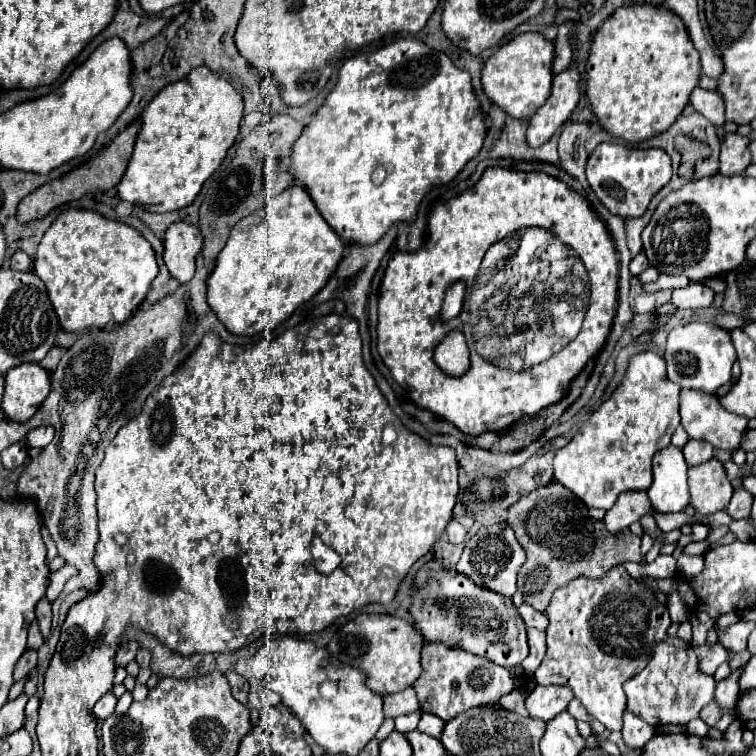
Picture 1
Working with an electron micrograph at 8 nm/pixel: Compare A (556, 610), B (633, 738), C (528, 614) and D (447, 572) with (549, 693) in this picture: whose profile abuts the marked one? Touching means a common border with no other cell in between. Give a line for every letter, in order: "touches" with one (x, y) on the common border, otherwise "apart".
A: touches (557, 685)
B: apart
C: apart
D: apart

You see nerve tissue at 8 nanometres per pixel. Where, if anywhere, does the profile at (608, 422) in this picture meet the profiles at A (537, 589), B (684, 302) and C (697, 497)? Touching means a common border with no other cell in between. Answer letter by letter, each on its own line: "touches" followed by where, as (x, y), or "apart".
A: touches (572, 492)
B: apart
C: apart

